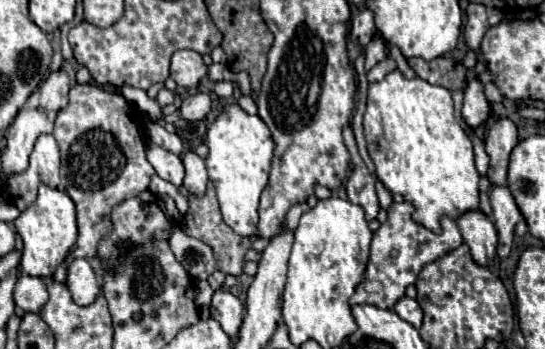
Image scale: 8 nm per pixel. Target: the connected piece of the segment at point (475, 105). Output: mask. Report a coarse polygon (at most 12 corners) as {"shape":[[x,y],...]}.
{"shape":[[472,80],[464,94],[462,118],[470,128],[488,120],[482,84]]}

